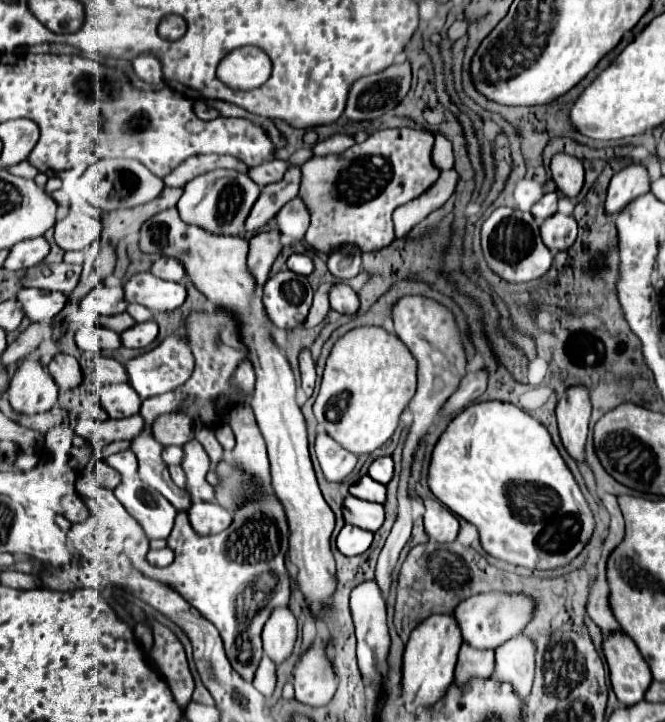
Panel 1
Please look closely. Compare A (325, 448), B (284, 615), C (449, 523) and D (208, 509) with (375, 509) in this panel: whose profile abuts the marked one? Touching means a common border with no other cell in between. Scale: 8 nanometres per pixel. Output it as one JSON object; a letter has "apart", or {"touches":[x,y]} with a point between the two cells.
{"A":"apart","B":"apart","C":"apart","D":"apart"}

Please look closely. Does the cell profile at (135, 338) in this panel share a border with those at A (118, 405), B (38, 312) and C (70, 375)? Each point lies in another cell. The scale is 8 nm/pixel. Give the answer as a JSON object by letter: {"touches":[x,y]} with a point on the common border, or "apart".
{"A":"apart","B":"apart","C":"apart"}

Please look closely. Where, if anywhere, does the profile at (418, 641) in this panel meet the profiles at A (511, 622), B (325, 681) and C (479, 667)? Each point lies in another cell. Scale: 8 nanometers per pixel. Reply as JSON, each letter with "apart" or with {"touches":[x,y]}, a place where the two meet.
{"A":{"touches":[459,626]},"B":"apart","C":{"touches":[456,660]}}

